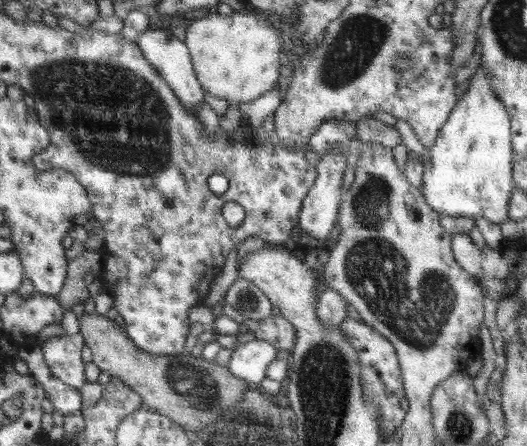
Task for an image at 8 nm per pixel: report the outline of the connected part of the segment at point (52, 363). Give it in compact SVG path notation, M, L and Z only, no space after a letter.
M80 333L59 336L40 345L44 361L50 372L60 381L77 389L86 384L86 365L82 360L82 347L86 344Z

